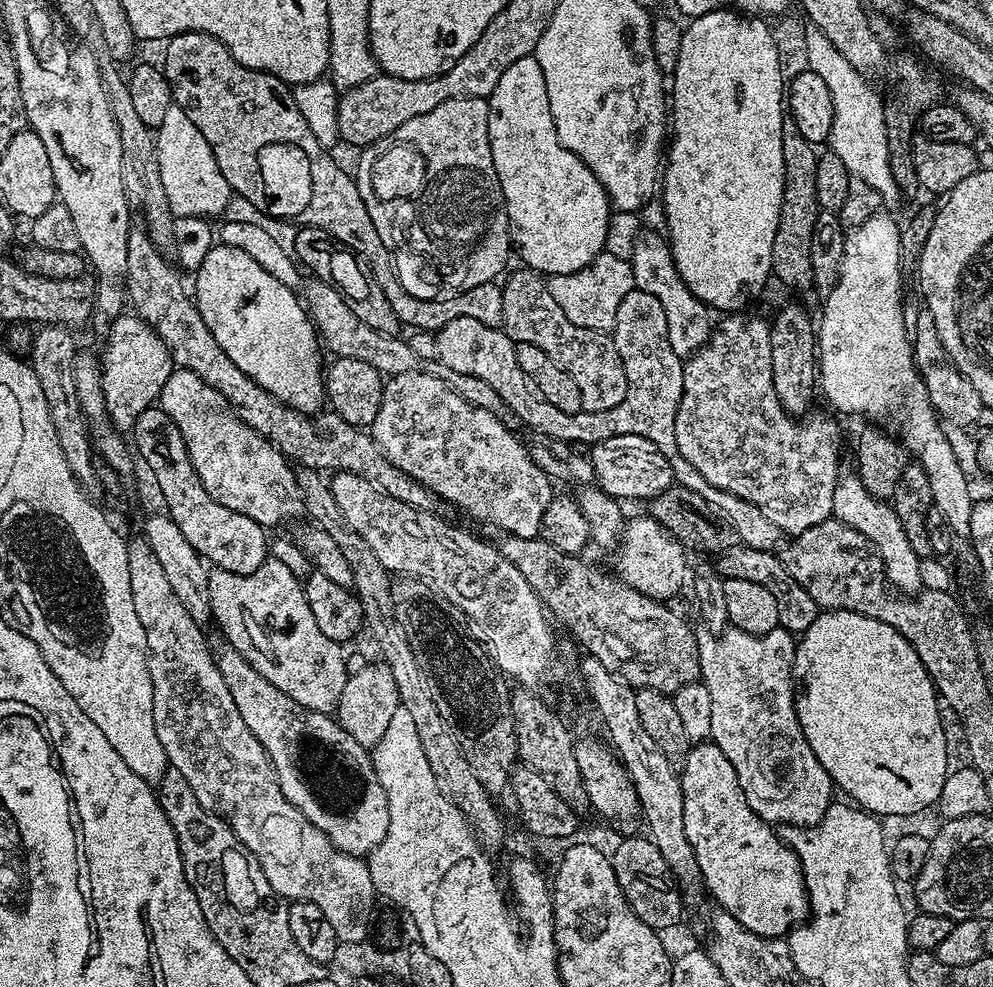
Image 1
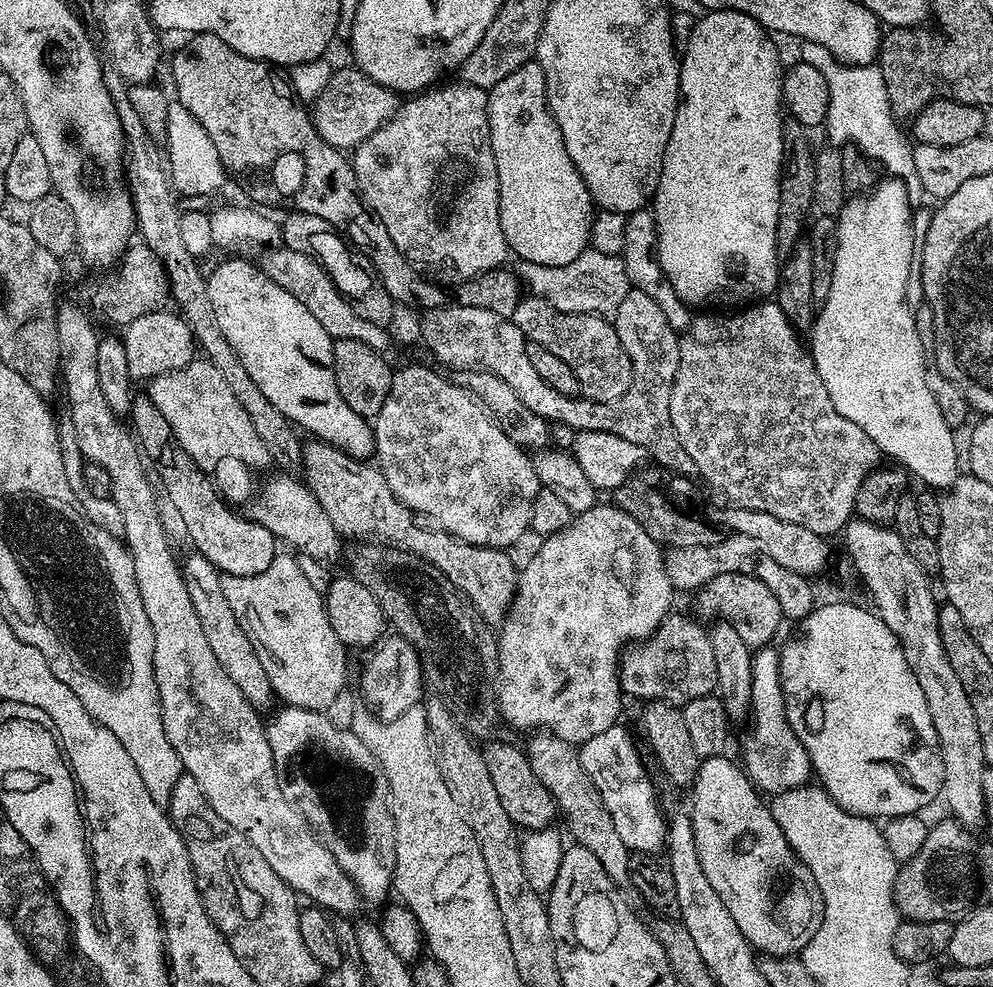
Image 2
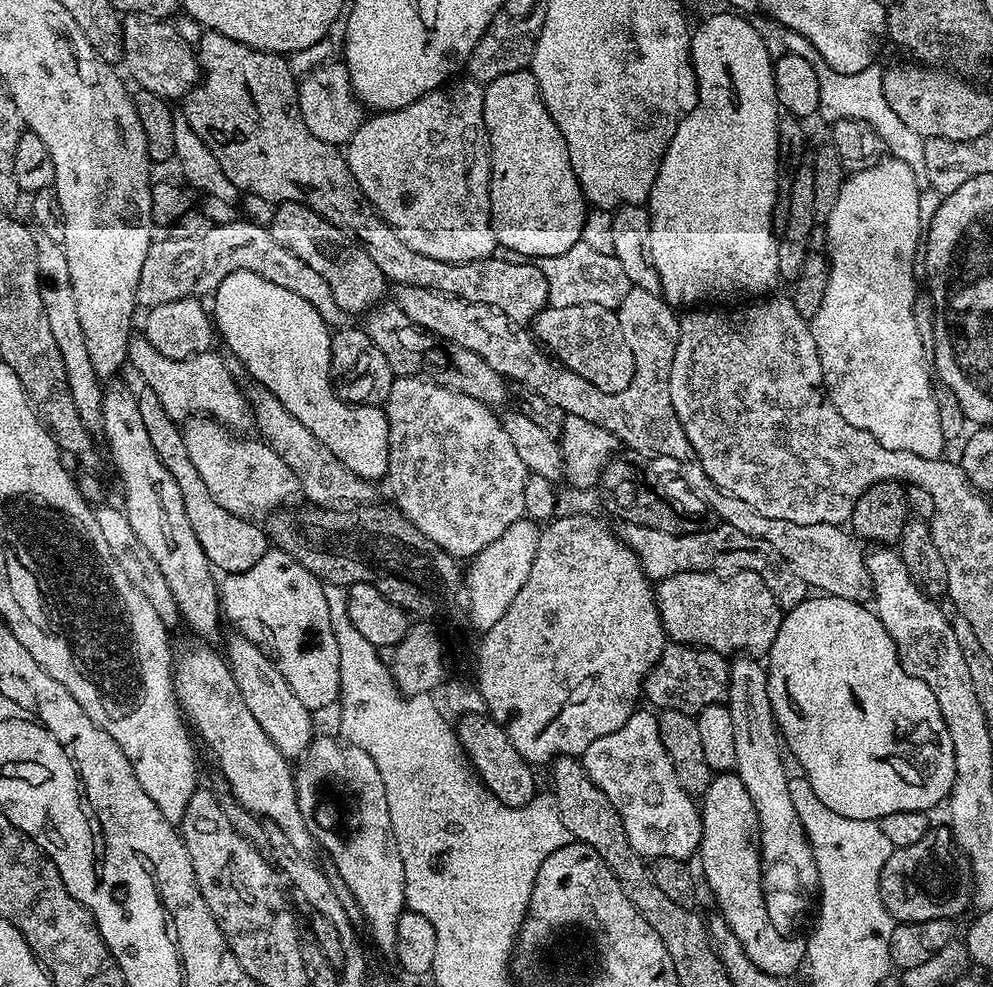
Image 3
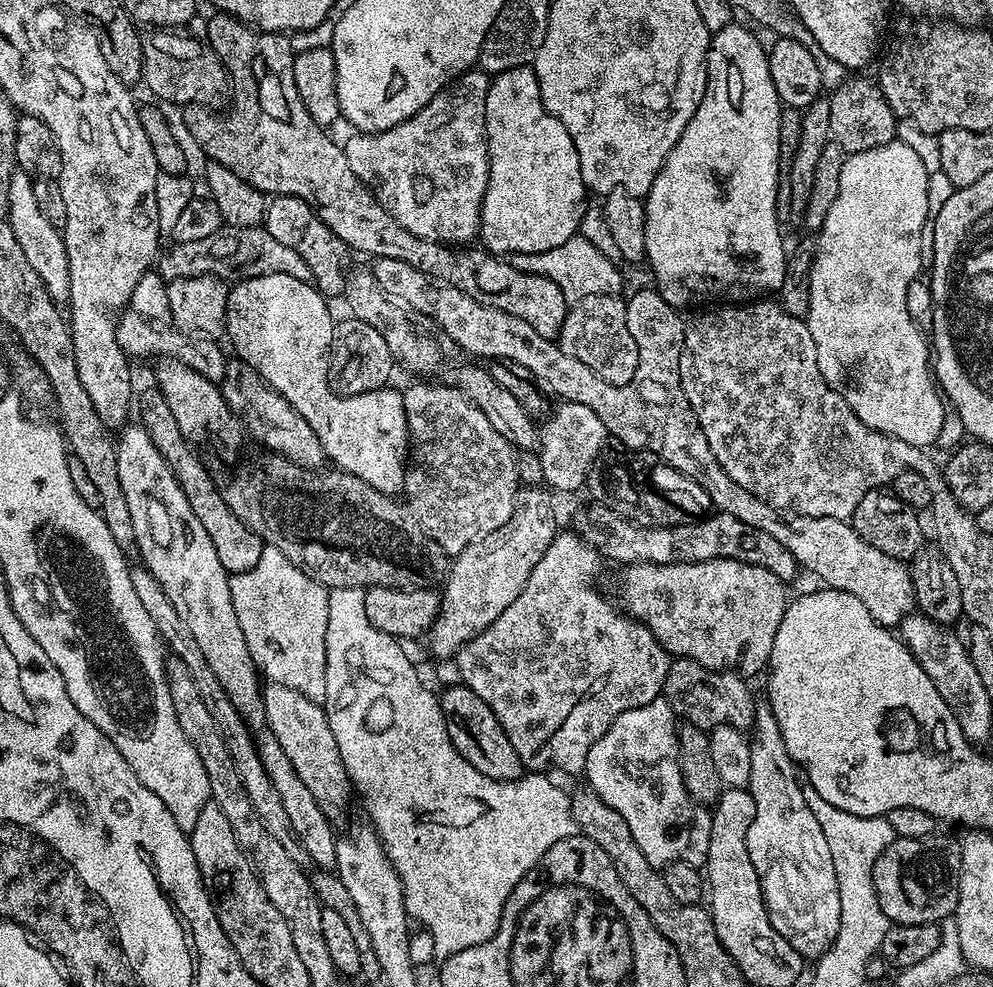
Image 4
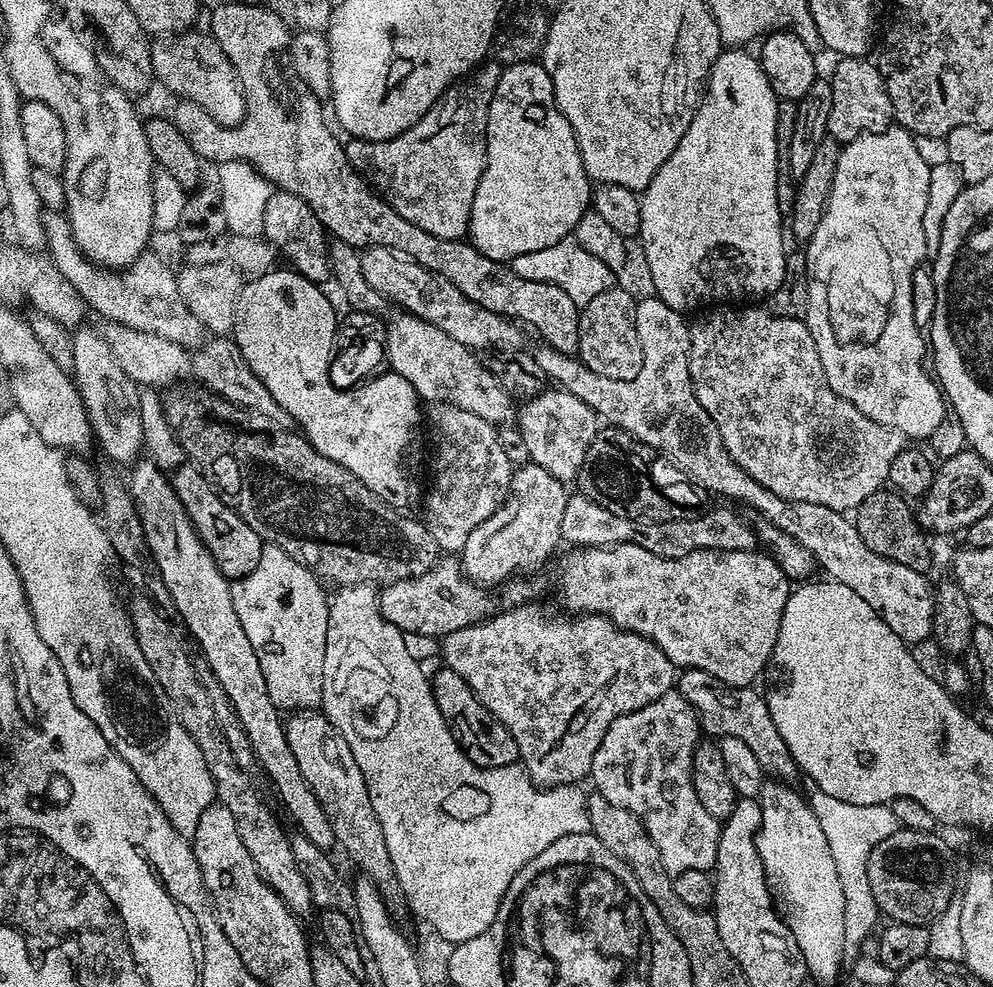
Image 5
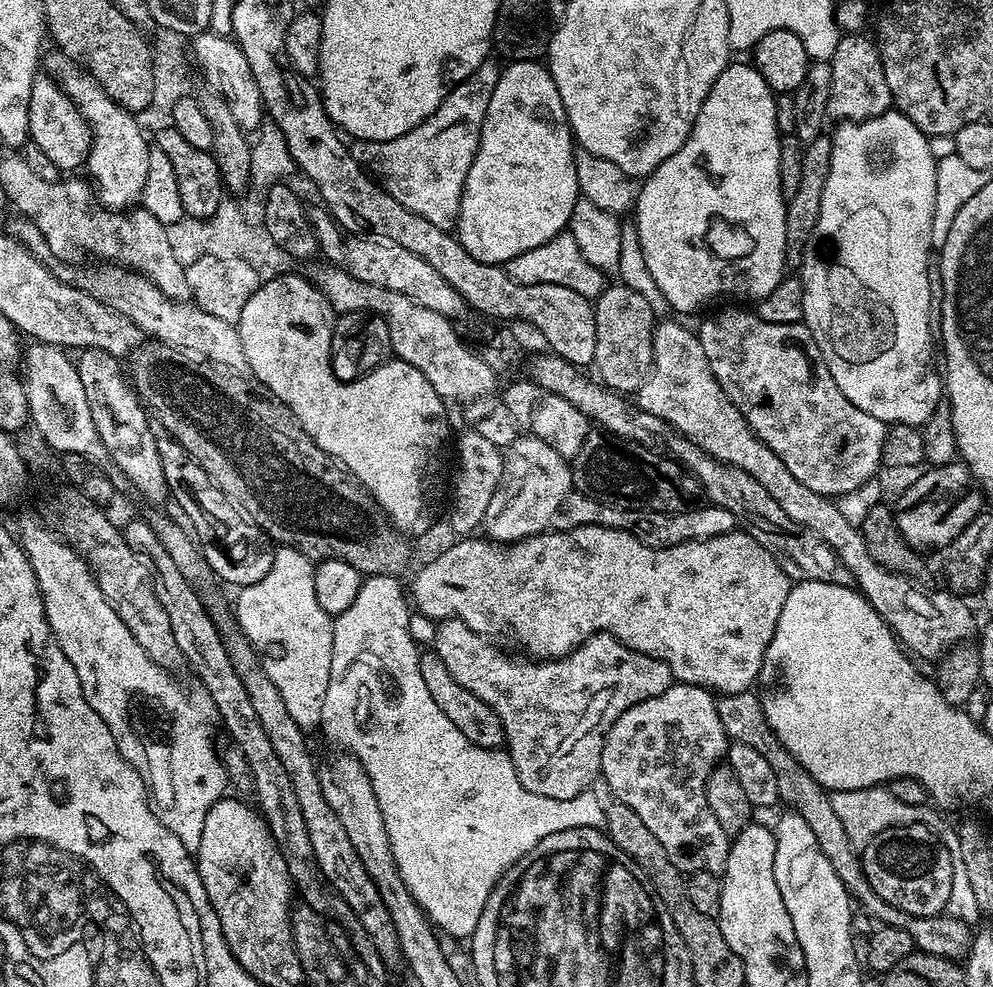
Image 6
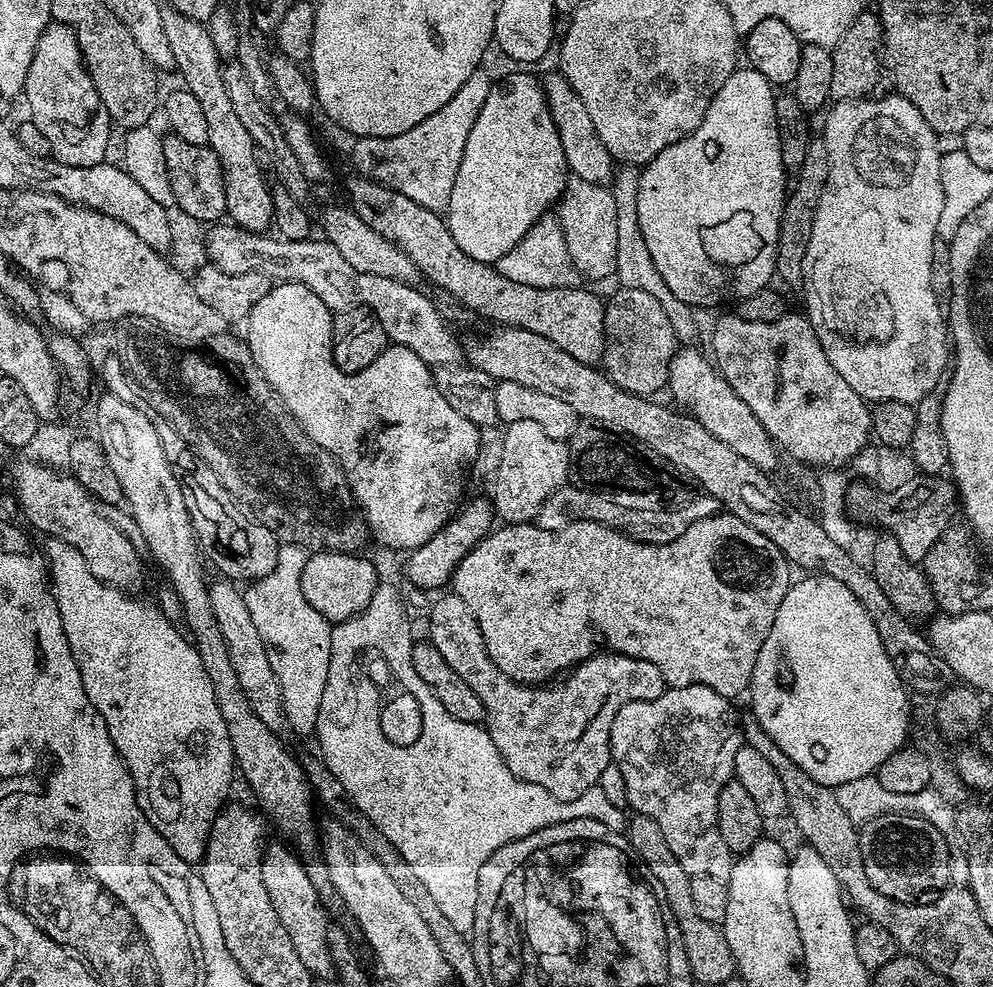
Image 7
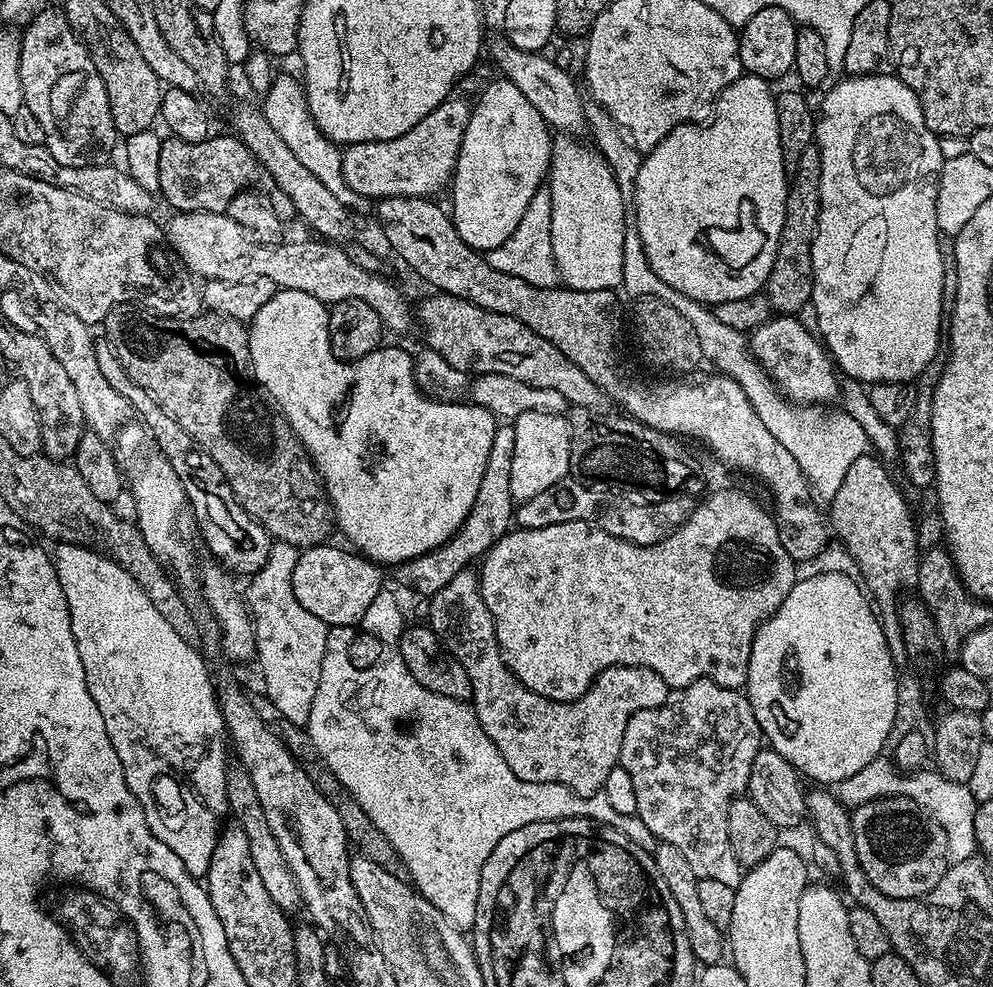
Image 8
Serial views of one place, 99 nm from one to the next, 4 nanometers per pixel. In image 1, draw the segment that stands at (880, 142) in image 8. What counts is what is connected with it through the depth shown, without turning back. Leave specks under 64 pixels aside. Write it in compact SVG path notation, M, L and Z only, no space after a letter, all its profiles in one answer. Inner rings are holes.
M877 214L871 216L862 226L851 229L846 235L846 254L842 254L842 274L838 276L838 286L834 286L832 293L823 301L824 313L821 314L820 320L818 316L818 384L822 389L822 396L824 392L825 398L828 399L838 411L849 412L852 416L865 416L865 418L868 419L865 421L879 422L895 433L900 443L908 449L909 453L915 457L929 476L930 490L933 491L933 505L938 510L942 510L942 514L946 514L946 518L950 522L953 533L955 533L957 537L962 536L962 538L964 538L968 536L968 531L970 530L970 514L972 513L972 505L974 503L974 497L968 493L968 482L970 482L970 480L969 477L964 474L962 467L959 466L958 459L955 458L954 452L950 448L950 442L947 441L941 421L938 419L934 406L926 394L926 386L920 381L920 374L916 370L916 363L912 357L910 328L907 323L904 325L904 308L900 305L900 272L902 273L902 265L900 262L900 233L902 228L899 223L896 225L890 217L884 215L885 214Z

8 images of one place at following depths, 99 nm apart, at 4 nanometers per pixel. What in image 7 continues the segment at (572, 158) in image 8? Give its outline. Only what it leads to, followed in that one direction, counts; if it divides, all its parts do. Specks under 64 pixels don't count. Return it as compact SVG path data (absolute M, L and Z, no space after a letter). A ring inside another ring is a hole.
M569 179L558 201L558 219L566 238L566 250L570 250L570 262L588 280L604 280L615 277L618 262L618 210L614 210L614 198L603 184Z

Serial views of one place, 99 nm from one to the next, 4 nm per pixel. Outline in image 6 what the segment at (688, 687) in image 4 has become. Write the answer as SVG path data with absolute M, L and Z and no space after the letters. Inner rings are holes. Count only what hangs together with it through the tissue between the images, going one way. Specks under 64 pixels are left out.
M755 691L739 692L738 694L723 693L716 701L718 718L722 718L722 726L726 734L735 743L751 746L758 750L762 758L774 769L774 778L778 781L778 794L791 811L796 812L802 818L806 818L806 826L814 830L814 838L818 838L818 846L822 846L822 854L830 858L830 866L842 878L842 882L848 888L848 894L857 905L864 907L864 912L868 916L873 916L876 922L881 925L889 924L898 926L910 934L913 945L921 952L929 952L935 956L945 956L947 960L957 962L963 961L969 950L972 948L973 933L968 932L968 928L956 916L941 914L939 916L911 916L878 898L870 886L870 882L864 876L864 867L860 864L860 856L857 849L852 847L850 838L846 838L846 830L842 830L842 822L838 819L838 814L834 814L834 806L830 806L830 793L818 781L804 769L802 762L782 746L778 734L766 722L766 714L760 705L759 695Z

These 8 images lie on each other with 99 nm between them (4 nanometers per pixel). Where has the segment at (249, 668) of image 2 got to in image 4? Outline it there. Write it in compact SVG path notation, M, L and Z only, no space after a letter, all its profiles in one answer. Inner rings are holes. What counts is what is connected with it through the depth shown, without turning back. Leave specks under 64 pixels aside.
M273 684L263 685L264 709L268 729L278 738L278 746L286 750L286 758L290 758L298 778L314 794L314 802L326 814L333 828L340 830L348 820L348 803L354 796L354 785L342 762L342 754L338 750L338 742L334 742L334 730L330 730L328 714L317 701L290 690L290 686Z

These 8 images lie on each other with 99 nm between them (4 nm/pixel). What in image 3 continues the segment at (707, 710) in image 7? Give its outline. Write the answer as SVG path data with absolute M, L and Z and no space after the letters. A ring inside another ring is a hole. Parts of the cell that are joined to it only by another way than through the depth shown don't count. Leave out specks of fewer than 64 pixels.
M637 710L632 713L614 734L606 734L606 738L598 738L598 742L590 742L584 751L582 763L588 777L610 798L614 810L622 818L622 826L626 830L626 838L630 838L630 846L645 858L674 858L685 862L691 861L700 851L702 838L702 818L697 801L682 790L682 782L678 782L678 774L674 774L674 762L670 754L666 754L666 746L662 746L660 721L652 710Z

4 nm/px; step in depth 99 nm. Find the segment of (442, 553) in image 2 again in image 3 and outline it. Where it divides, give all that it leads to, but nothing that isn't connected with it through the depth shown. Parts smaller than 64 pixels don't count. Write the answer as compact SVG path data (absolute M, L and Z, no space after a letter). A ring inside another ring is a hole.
M259 386L253 389L252 393L247 393L246 400L250 405L254 428L260 431L259 439L270 445L283 462L290 466L303 495L308 495L316 504L324 504L316 506L364 506L375 501L372 500L376 496L372 489L375 488L373 481L363 480L358 474L354 474L354 470L334 458L334 454L330 454L330 450L326 450L326 446L322 446L322 442L318 442L318 438L314 438L314 434L306 430L306 426L302 426L302 422L298 422L298 418L294 418L290 410L286 410L286 406L282 406L282 402L278 402L278 398L270 394L270 390Z

